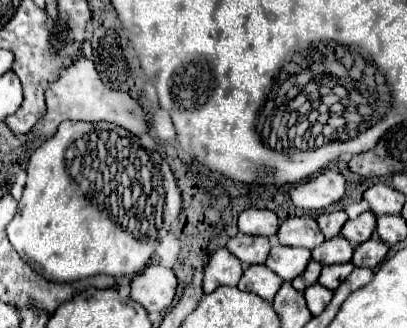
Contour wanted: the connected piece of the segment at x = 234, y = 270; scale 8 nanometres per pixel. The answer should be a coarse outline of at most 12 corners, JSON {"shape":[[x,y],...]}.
{"shape":[[219,248],[203,276],[203,292],[237,286],[243,264]]}

